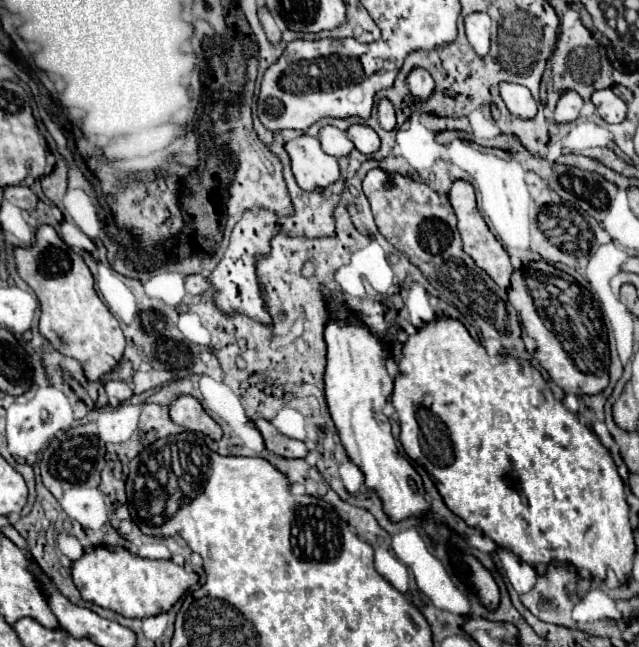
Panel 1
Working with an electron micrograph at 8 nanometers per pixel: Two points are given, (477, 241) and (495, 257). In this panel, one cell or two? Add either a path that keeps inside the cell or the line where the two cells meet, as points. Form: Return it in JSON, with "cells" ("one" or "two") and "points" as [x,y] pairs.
{"cells":"one","points":[[485,251]]}

